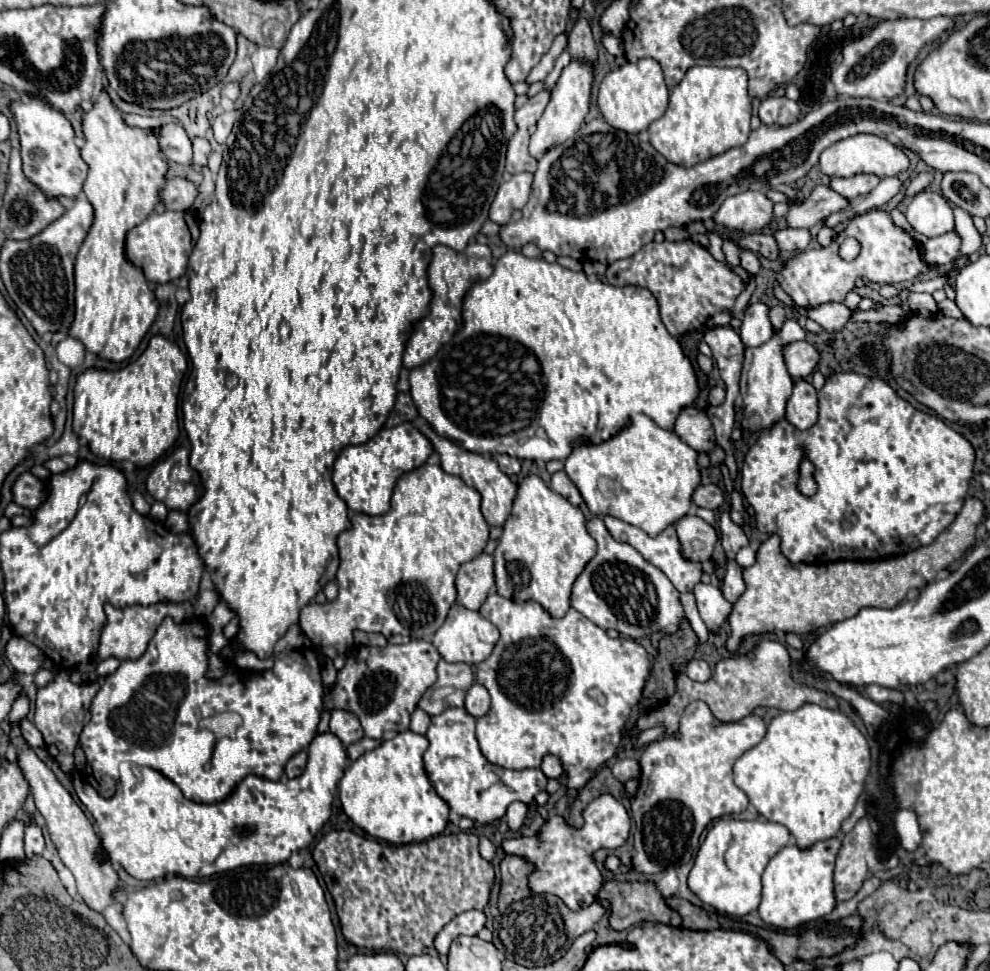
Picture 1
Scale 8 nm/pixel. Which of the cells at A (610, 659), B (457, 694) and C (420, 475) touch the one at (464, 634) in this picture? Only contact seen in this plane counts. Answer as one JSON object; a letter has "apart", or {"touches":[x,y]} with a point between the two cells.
{"A":{"touches":[498,636]},"B":{"touches":[457,662]},"C":{"touches":[443,621]}}

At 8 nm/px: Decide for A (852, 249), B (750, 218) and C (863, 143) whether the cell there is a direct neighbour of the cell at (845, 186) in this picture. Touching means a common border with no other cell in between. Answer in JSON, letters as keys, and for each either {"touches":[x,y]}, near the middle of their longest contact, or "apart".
{"A":"apart","B":"apart","C":{"touches":[858,174]}}

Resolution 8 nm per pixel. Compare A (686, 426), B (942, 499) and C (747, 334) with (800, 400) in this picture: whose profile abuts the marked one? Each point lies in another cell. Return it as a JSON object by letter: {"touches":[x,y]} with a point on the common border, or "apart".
{"A":"apart","B":{"touches":[812,424]},"C":"apart"}

